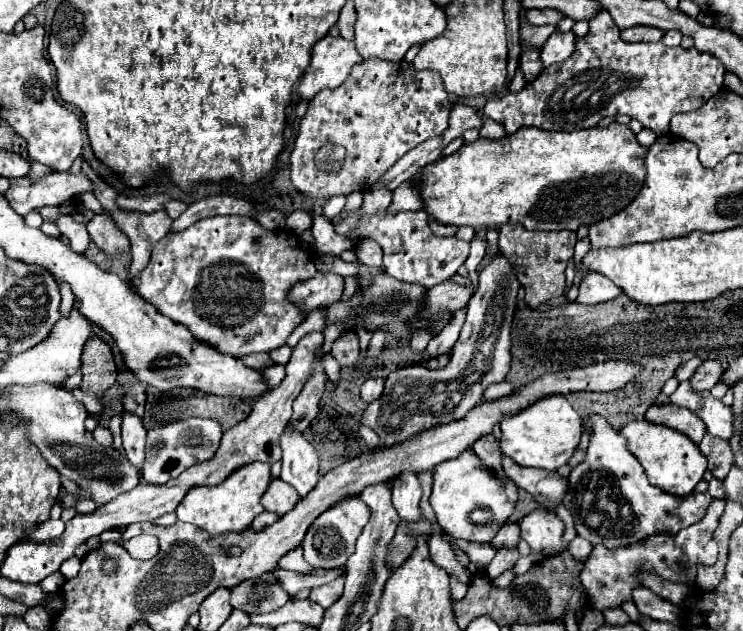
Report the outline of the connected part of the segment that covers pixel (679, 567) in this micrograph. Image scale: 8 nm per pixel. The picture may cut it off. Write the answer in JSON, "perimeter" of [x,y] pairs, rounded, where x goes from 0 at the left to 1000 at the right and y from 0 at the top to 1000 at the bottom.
{"perimeter":[[[961,791],[958,800],[953,803],[953,813],[948,816],[945,826],[918,838],[910,851],[904,848],[878,848],[872,857],[864,857],[861,864],[851,867],[834,867],[834,870],[816,870],[813,864],[802,864],[794,886],[786,889],[786,902],[781,908],[781,921],[786,933],[791,937],[791,949],[797,952],[799,965],[818,965],[818,962],[832,962],[840,949],[848,949],[848,940],[853,930],[861,924],[856,921],[853,908],[886,908],[888,914],[907,921],[907,924],[923,924],[937,911],[937,895],[961,895],[966,867],[964,857],[958,854],[961,838],[966,835],[969,816],[974,810],[977,794],[974,791]]]}

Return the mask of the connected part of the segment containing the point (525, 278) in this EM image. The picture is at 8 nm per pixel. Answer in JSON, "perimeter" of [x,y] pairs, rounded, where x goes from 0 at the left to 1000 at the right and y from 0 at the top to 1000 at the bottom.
{"perimeter":[[[676,357],[673,360],[673,398],[692,417],[694,439],[700,442],[705,461],[708,461],[708,483],[721,490],[732,483],[735,477],[754,471],[762,455],[762,436],[759,426],[764,414],[773,404],[773,385],[775,369],[770,366],[751,366],[751,369],[711,369],[708,363],[700,363],[700,357]]]}

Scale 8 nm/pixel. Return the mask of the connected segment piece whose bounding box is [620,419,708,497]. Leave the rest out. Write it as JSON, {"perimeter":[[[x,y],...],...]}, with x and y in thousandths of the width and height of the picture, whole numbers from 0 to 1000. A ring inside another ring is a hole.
{"perimeter":[[[864,664],[864,667],[845,667],[834,680],[834,686],[843,693],[845,715],[867,740],[869,753],[875,756],[875,765],[902,784],[913,784],[913,788],[929,784],[953,740],[950,724],[942,718],[939,705],[926,693],[921,693],[918,686],[913,686],[910,680],[878,674],[869,664]]]}

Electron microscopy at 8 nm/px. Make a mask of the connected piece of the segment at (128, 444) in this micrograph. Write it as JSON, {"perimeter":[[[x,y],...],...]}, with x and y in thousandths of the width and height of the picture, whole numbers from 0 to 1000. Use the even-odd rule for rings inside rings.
{"perimeter":[[[164,655],[164,699],[170,712],[170,724],[175,737],[186,743],[186,753],[191,753],[191,734],[194,734],[194,702],[197,702],[197,680],[186,661],[178,661],[178,655]]]}

